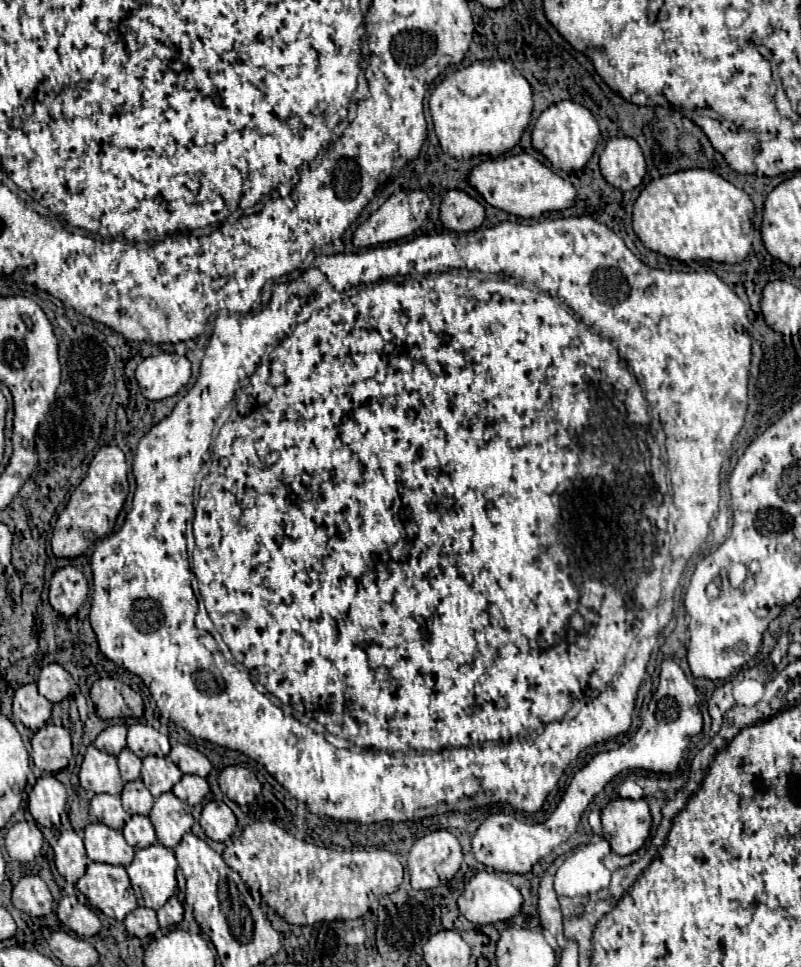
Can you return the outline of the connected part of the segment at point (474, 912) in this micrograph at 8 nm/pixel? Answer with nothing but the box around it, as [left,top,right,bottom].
[458,872,522,924]

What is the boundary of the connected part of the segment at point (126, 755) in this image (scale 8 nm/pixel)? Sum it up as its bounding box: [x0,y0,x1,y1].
[118,748,142,782]

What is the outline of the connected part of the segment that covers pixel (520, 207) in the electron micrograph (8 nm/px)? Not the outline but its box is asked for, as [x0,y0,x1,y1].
[470,154,576,218]

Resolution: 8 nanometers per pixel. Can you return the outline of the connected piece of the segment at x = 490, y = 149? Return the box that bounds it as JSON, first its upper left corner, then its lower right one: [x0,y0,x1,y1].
[430,60,532,158]

